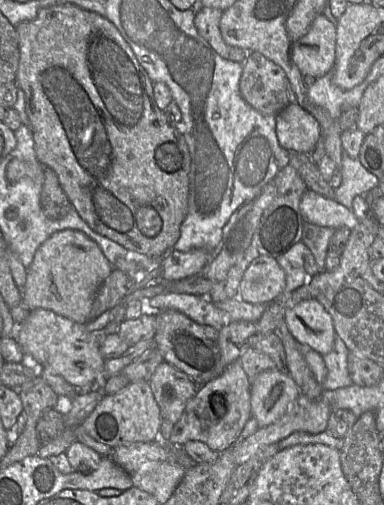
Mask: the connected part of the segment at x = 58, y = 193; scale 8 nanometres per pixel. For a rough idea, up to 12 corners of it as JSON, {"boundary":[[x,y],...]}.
{"boundary":[[44,167],[40,205],[62,219],[72,207],[56,173]]}

